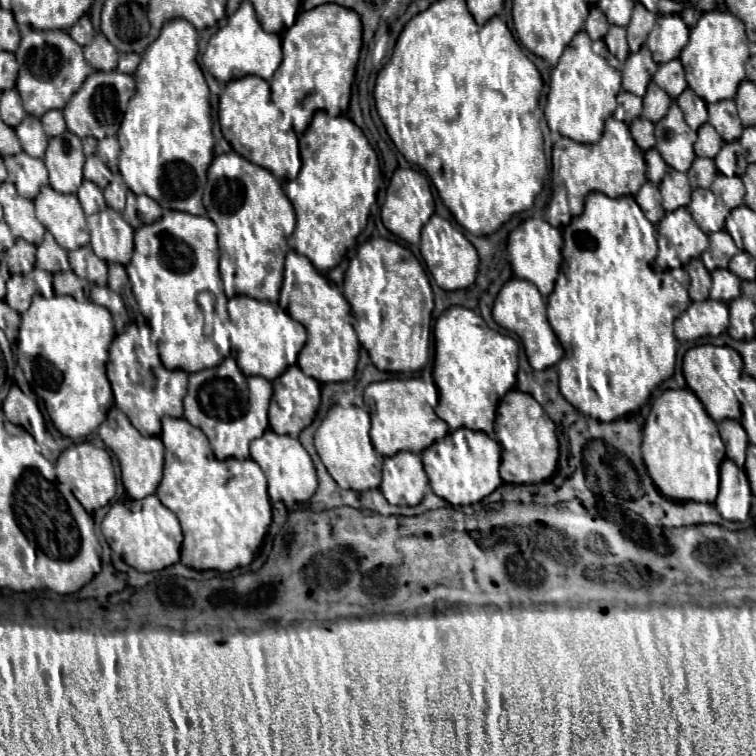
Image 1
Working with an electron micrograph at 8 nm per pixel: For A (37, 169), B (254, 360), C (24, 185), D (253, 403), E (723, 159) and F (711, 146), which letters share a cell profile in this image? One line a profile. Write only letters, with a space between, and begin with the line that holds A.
A C
B
D
E
F

